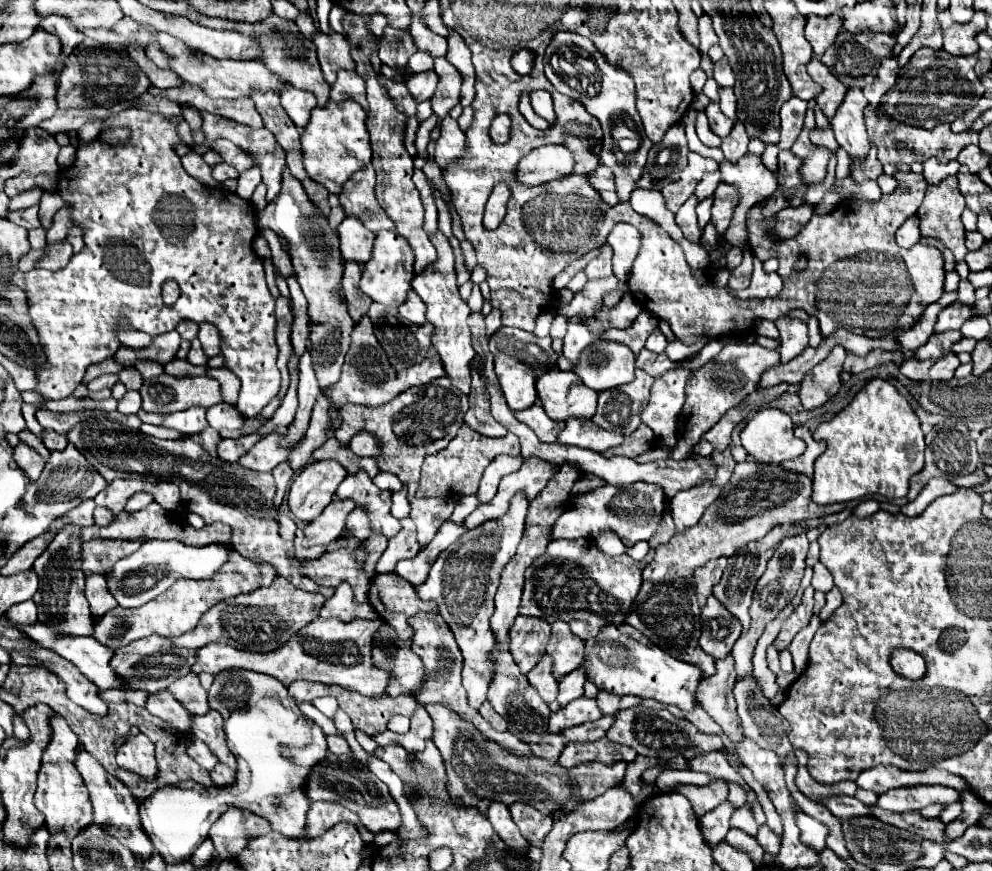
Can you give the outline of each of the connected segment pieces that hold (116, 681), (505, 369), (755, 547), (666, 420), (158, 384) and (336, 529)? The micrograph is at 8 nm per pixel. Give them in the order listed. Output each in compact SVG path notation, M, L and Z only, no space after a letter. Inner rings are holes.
M40 621L34 623L34 625L26 625L26 627L24 627L24 625L18 625L18 629L24 631L24 633L26 633L32 641L36 641L38 645L42 645L42 647L46 647L46 649L58 653L60 657L68 659L70 663L74 663L74 665L80 669L80 673L84 673L90 681L94 681L94 683L98 685L100 691L126 689L126 683L124 683L124 681L116 675L116 671L110 667L110 659L114 657L114 649L108 649L108 647L100 645L94 637L56 637L56 635L52 635L52 631L48 629L48 625L40 625Z
M508 329L506 339L494 339L490 341L490 351L494 353L494 367L496 367L496 375L498 375L498 381L500 381L500 387L502 387L502 393L506 397L506 403L512 411L524 411L528 407L534 405L534 401L538 399L538 393L536 393L536 379L540 375L544 375L546 371L550 369L556 369L556 351L552 349L552 337L536 337L534 333L528 333L524 329ZM514 347L516 347L516 353L518 357L512 357L514 353Z
M804 521L804 523L784 523L784 525L778 525L778 527L770 529L770 533L766 533L762 539L750 541L748 545L740 547L732 557L728 557L728 565L726 565L726 569L724 569L724 575L722 575L720 583L714 585L714 597L744 625L744 631L748 631L748 625L750 625L748 607L750 607L750 601L752 601L752 591L754 591L754 587L756 587L756 581L764 575L768 559L774 555L776 547L780 545L780 541L782 541L784 537L796 535L796 533L800 533L800 531L806 531L810 525L812 525L812 521L810 521L810 523Z
M684 367L656 377L650 391L650 403L642 411L642 423L654 431L660 445L668 451L676 445L676 421L684 405L684 387L688 377L690 369Z
M160 375L146 379L142 389L142 409L152 413L186 411L194 405L212 407L220 403L220 385L208 375L200 377L172 377Z
M334 499L332 505L328 505L328 509L324 509L324 513L316 521L304 527L304 537L308 539L308 543L310 545L330 545L332 541L336 541L340 533L344 531L348 513L354 507L356 505L352 501Z

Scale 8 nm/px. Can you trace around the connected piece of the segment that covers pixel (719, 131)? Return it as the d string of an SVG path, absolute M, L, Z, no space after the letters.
M710 101L710 103L706 105L706 115L708 115L708 121L710 121L710 129L712 129L718 137L724 139L724 137L732 131L734 121L728 119L728 117L724 117L724 113L720 113L718 103Z

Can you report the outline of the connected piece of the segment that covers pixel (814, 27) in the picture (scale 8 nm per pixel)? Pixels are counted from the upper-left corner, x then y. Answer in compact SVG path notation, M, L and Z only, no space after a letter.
M812 17L806 21L806 39L818 57L824 55L824 49L828 49L828 45L832 45L840 29L842 21L828 21L822 17Z

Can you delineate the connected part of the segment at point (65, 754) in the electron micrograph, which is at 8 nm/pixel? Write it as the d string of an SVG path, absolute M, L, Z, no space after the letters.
M60 715L52 717L52 741L44 751L42 767L38 773L38 791L36 791L36 807L46 817L46 827L50 833L64 831L70 839L82 829L92 823L92 803L88 797L88 789L74 765L76 761L76 747L78 737L68 727Z

